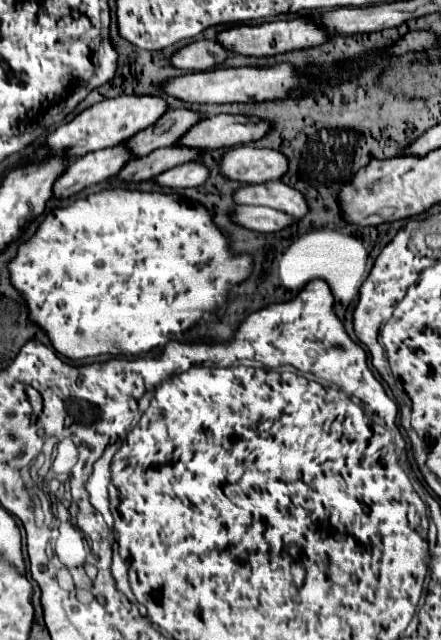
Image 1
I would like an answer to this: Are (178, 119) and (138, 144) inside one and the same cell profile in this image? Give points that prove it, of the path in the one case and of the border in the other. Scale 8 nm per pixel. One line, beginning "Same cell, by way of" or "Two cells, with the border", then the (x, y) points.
Same cell, by way of (180, 121), (171, 134)

